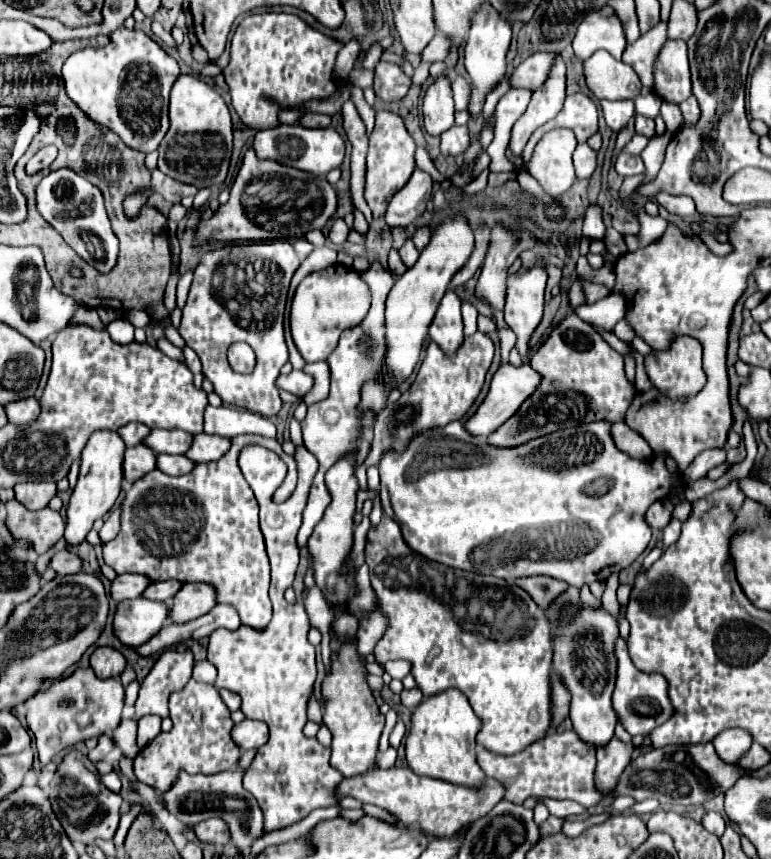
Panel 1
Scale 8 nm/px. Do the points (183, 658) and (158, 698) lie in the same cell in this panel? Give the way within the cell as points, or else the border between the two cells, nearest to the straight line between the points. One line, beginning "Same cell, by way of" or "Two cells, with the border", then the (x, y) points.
Same cell, by way of (160, 698)

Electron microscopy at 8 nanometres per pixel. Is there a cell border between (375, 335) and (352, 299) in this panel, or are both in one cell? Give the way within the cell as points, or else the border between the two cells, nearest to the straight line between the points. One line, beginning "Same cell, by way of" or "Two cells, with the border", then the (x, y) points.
Two cells, with the border (348, 329), (357, 326), (369, 311), (370, 303), (372, 302), (369, 289)

